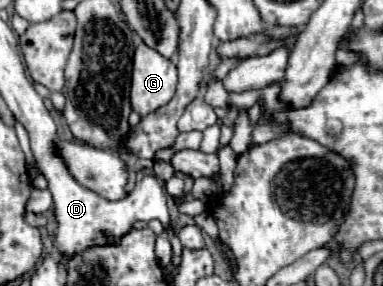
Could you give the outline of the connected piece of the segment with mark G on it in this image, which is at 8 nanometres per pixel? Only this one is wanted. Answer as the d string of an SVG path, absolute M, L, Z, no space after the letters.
M140 43L134 51L134 71L130 89L132 109L140 117L146 117L148 113L166 105L174 97L176 83L176 65L170 63L166 57L158 55L154 49Z

